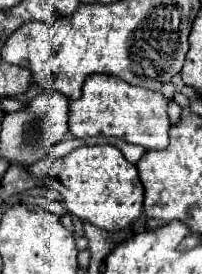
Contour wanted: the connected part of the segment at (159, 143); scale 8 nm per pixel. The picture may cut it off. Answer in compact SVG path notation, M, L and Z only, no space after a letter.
M90 75L82 87L82 97L70 105L70 133L74 137L118 137L144 149L164 149L168 145L170 119L166 115L168 97L160 91L132 87L118 77Z

